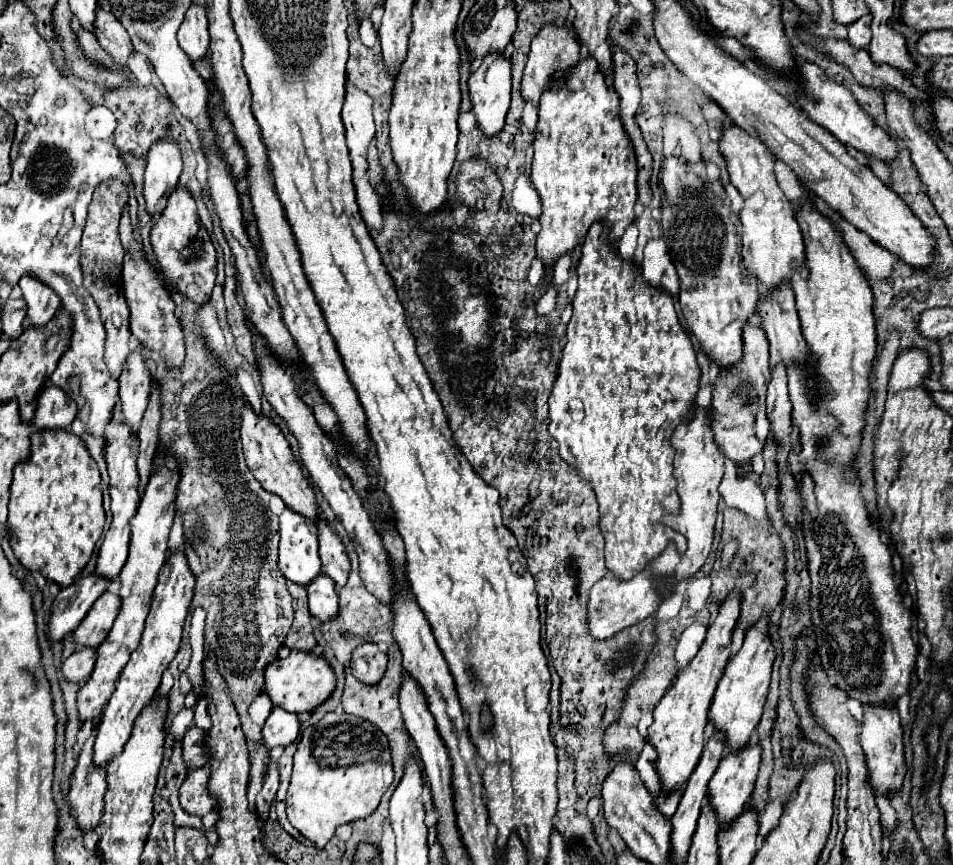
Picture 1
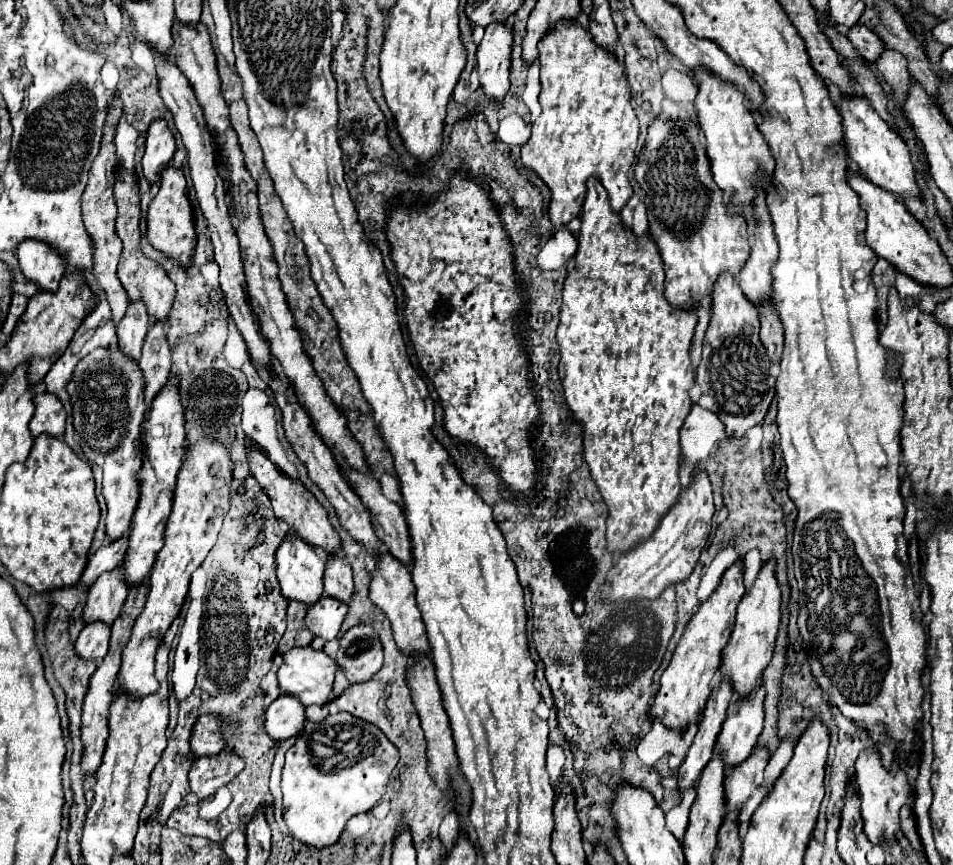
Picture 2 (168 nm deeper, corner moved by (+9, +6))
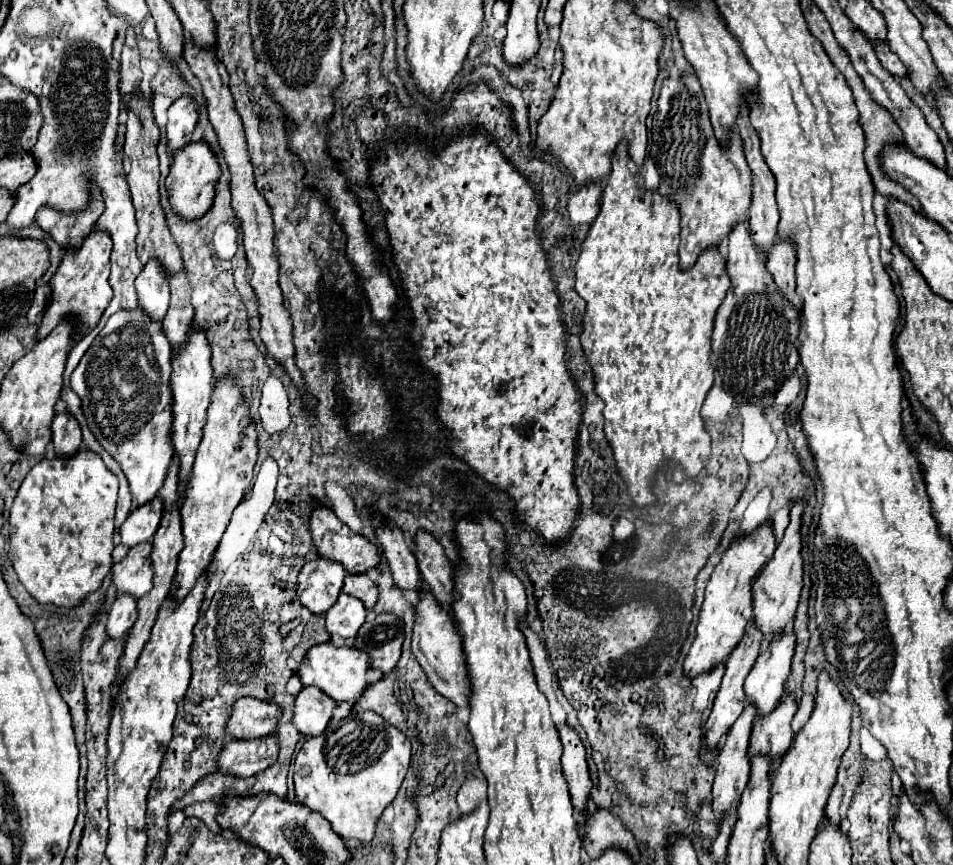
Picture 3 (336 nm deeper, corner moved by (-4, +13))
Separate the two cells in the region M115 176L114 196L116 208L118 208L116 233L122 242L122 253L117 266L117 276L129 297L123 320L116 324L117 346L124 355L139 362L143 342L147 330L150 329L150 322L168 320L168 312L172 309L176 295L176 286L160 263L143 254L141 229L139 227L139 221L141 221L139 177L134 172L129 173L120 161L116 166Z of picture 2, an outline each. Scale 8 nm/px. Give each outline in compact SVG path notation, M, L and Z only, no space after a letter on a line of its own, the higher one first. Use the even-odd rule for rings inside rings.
M119 161L115 170L116 181L114 185L114 196L118 217L116 218L116 233L122 242L122 253L117 266L117 276L123 284L130 301L142 299L147 306L150 320L167 321L168 312L172 309L173 300L176 295L176 286L170 279L160 263L145 256L141 247L141 211L139 205L139 177L133 172L129 173Z
M142 299L130 301L123 320L116 324L116 336L120 352L138 361L147 330L150 329L150 315Z

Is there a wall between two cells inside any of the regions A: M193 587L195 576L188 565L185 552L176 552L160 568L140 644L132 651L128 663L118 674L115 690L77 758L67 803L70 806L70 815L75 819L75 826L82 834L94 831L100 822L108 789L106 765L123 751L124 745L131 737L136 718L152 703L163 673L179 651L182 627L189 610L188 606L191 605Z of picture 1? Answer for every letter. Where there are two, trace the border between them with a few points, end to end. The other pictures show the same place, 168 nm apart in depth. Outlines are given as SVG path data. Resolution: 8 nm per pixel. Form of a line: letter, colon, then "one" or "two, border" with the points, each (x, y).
A: two, border (95, 729), (91, 762), (95, 766), (102, 766), (104, 768)

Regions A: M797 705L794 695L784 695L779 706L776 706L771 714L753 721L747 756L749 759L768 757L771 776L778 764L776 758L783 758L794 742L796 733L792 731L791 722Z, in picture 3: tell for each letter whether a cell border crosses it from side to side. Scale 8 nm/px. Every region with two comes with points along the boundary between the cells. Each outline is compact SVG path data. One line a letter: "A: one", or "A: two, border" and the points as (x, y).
A: one

